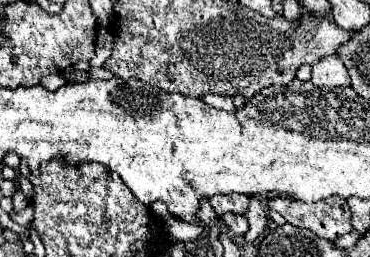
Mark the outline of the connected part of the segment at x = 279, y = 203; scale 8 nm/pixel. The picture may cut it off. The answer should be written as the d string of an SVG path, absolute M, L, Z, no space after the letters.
M277 195L271 199L271 209L279 209L287 223L305 227L331 241L353 231L351 209L347 201L339 197L329 197L319 203L303 203L289 195Z

